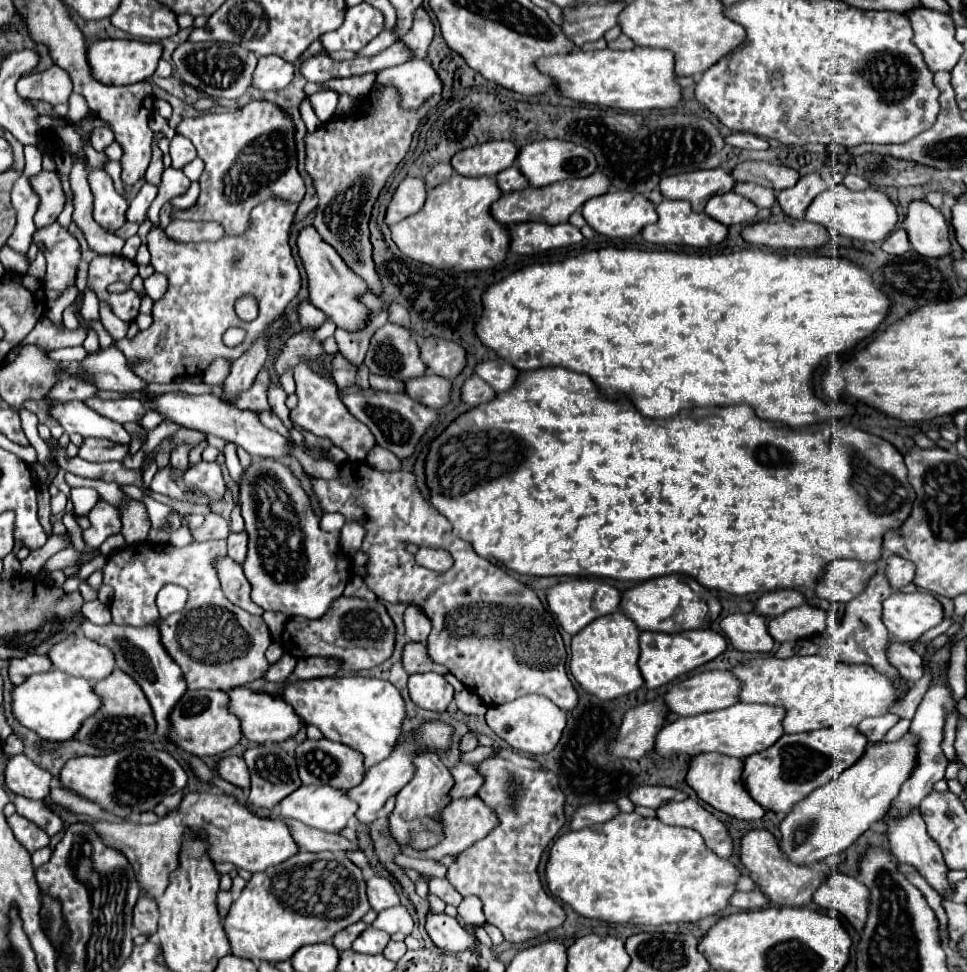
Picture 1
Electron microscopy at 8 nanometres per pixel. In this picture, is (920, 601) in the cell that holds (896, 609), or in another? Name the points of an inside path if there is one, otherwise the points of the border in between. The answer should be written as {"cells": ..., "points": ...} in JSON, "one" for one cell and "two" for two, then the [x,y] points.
{"cells":"one","points":[[893,605]]}

